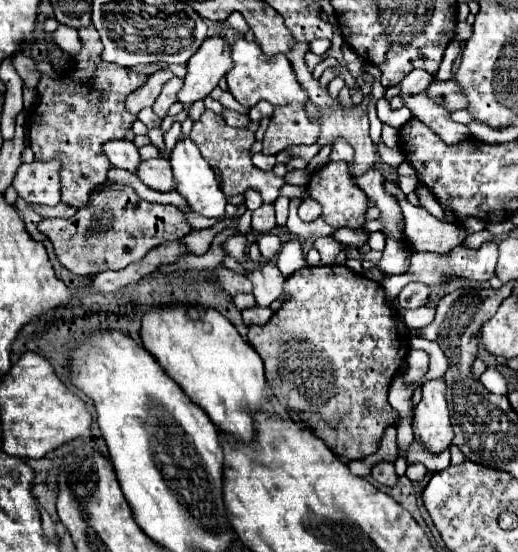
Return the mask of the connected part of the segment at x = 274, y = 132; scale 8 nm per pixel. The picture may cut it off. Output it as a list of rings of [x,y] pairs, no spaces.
[[[301,104],[277,106],[263,138],[263,152],[277,154],[291,144],[315,144],[319,124],[307,118]]]

